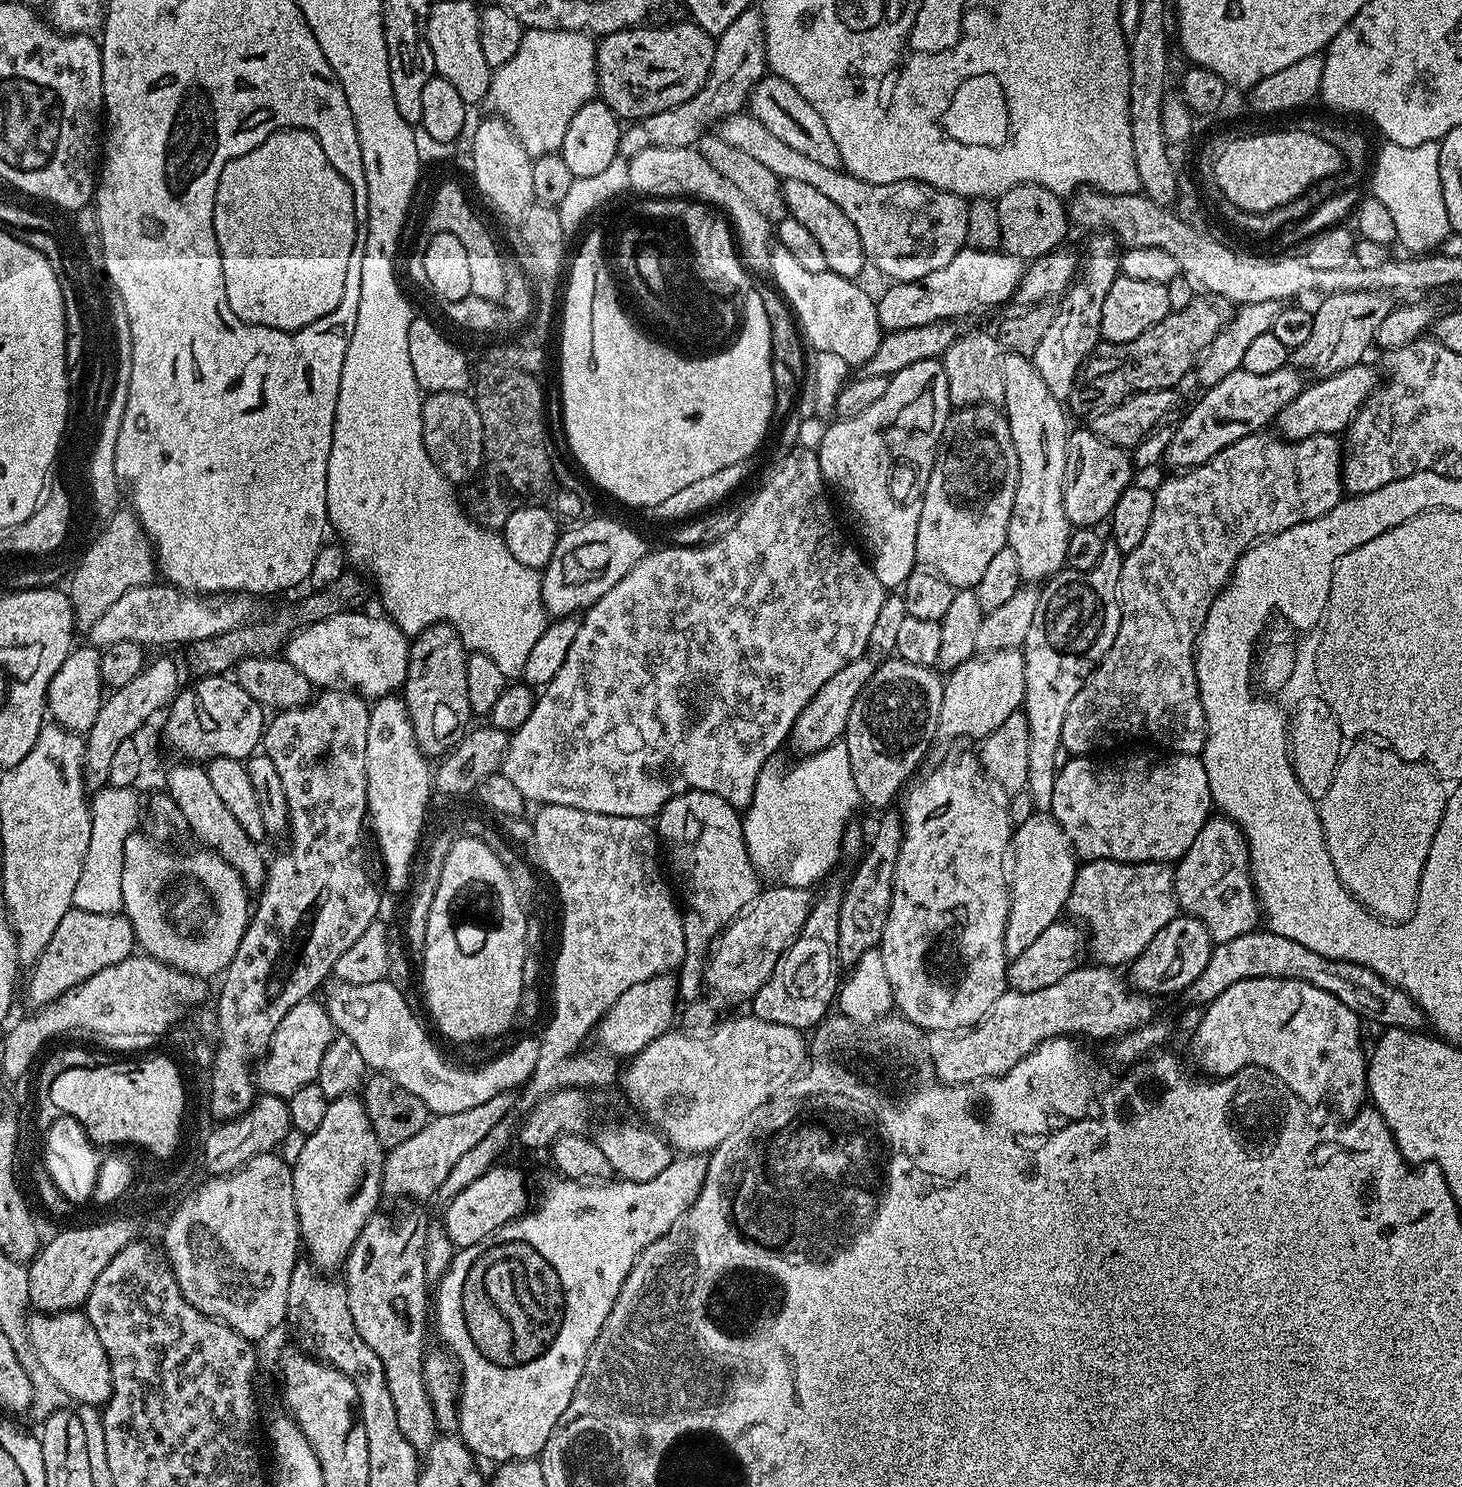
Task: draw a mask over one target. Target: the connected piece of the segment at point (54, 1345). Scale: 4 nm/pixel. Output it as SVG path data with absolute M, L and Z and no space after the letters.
M83 1311L32 1314L28 1316L28 1343L32 1346L42 1370L58 1382L65 1397L77 1400L80 1406L103 1406L112 1396L112 1375L106 1350L98 1342L94 1326Z

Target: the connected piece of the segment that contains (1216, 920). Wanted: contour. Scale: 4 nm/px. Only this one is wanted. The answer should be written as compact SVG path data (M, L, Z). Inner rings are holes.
M1223 814L1213 815L1198 830L1198 838L1190 846L1190 850L1181 860L1175 861L1172 874L1176 903L1179 911L1186 916L1193 916L1206 926L1212 935L1213 945L1230 942L1230 938L1238 938L1247 932L1257 931L1261 923L1260 903L1256 900L1256 890L1252 887L1252 866L1248 859L1248 844L1244 841L1242 830L1234 821Z

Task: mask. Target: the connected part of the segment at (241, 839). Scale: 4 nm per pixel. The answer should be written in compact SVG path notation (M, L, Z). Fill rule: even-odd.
M176 763L180 764L174 765L168 772L166 791L178 804L178 809L182 810L182 814L185 815L191 835L196 838L198 836L201 845L218 853L226 863L234 866L249 889L259 889L268 874L268 864L266 859L264 860L263 854L260 853L261 845L250 839L246 830L242 830L242 826L238 826L238 818L234 818L234 814L230 814L230 810L226 810L226 802L218 799L218 793L214 791L207 771L199 763Z

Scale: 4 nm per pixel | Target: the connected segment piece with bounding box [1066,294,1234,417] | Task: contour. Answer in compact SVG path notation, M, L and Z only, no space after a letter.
M1197 294L1186 310L1171 312L1162 318L1162 322L1158 322L1158 326L1146 330L1146 334L1138 334L1138 338L1121 344L1097 344L1095 352L1084 361L1076 375L1066 401L1067 407L1073 413L1076 411L1078 415L1087 417L1118 406L1139 392L1175 389L1176 383L1195 369L1210 342L1214 342L1216 335L1231 320L1233 311L1231 300L1211 294Z

